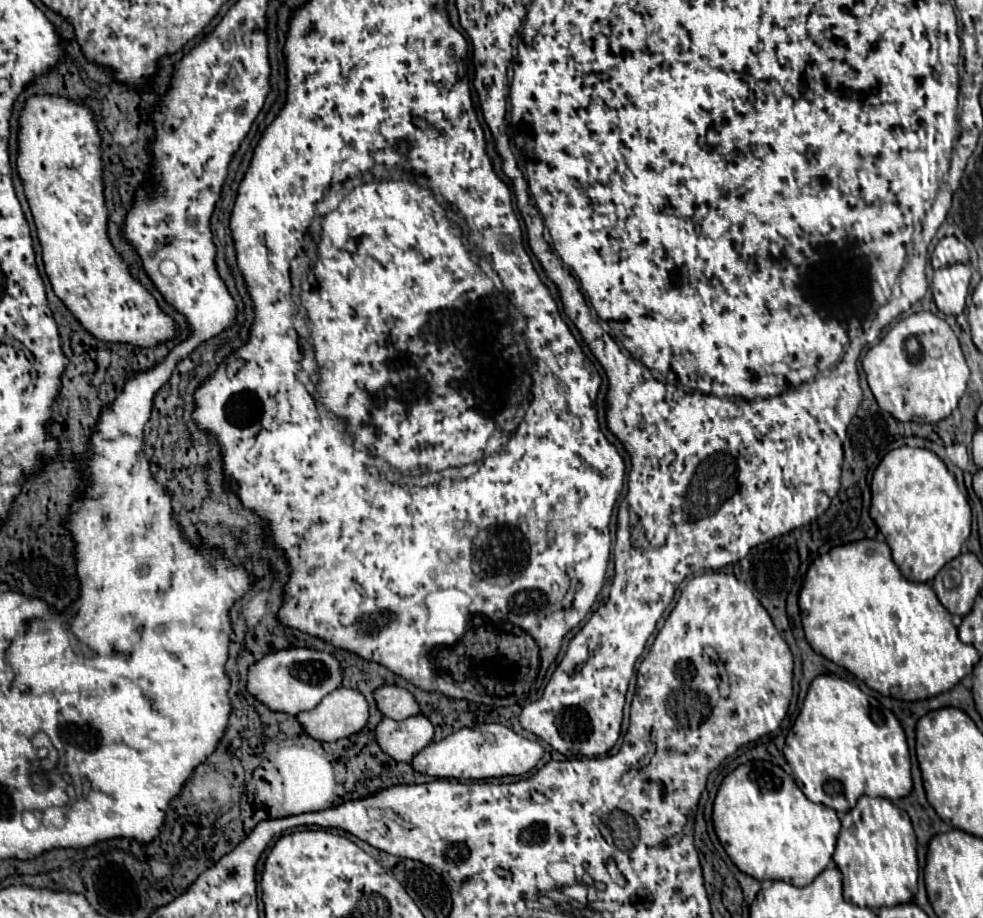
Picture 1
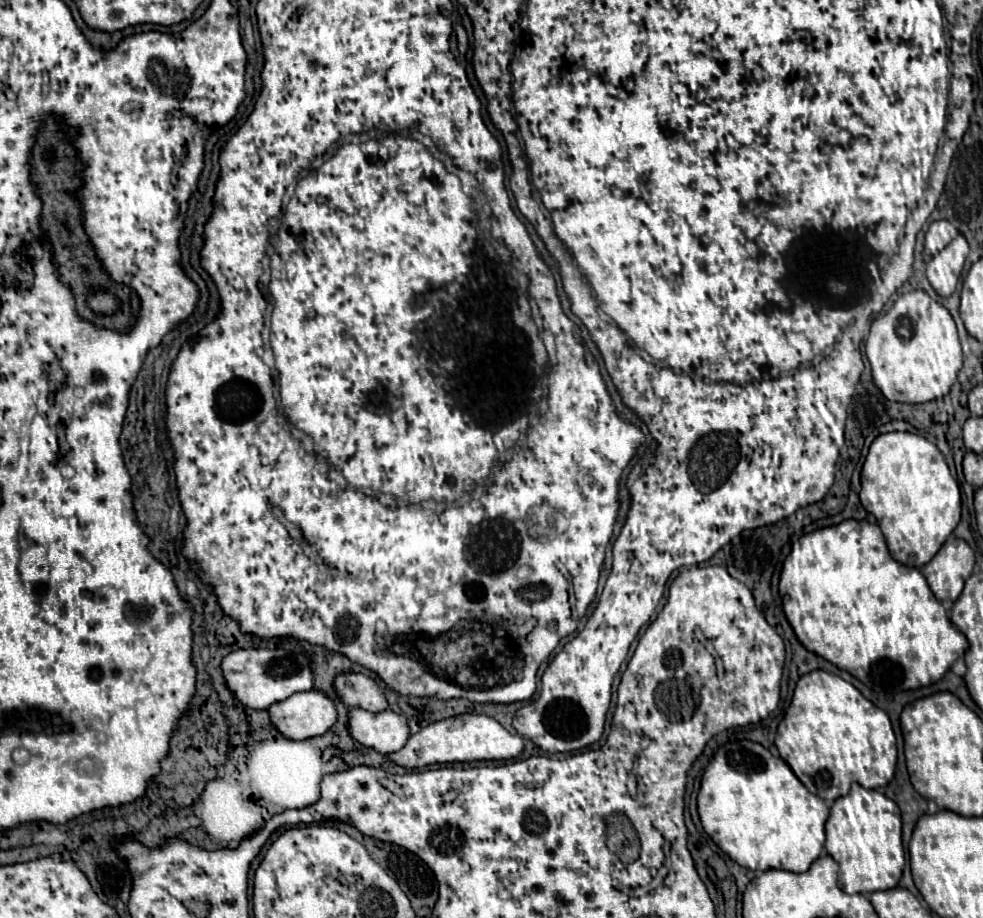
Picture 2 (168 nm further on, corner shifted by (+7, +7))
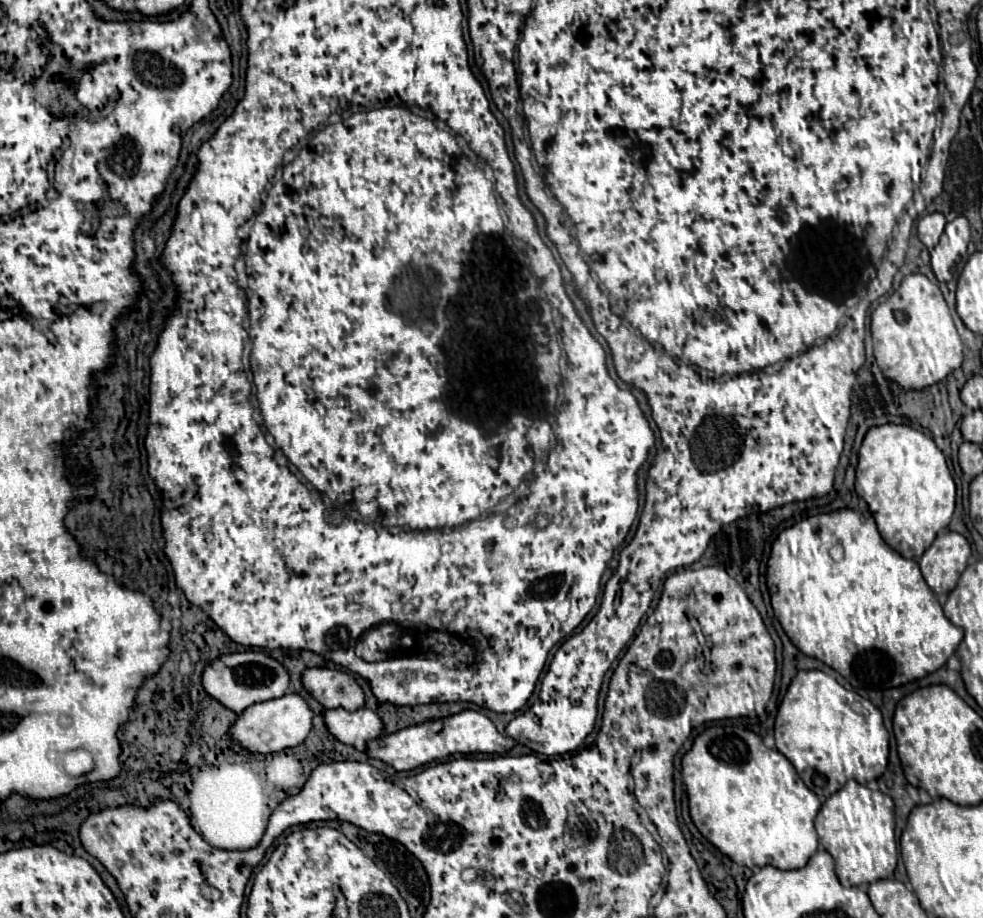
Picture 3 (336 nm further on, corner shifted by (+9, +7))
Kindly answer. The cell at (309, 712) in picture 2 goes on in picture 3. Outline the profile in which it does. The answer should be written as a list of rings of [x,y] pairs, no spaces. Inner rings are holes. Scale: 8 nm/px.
[[[286,693],[284,697],[254,703],[248,709],[244,709],[228,727],[228,737],[250,753],[276,753],[300,745],[312,729],[312,717],[314,713],[308,709],[306,701],[300,695]]]

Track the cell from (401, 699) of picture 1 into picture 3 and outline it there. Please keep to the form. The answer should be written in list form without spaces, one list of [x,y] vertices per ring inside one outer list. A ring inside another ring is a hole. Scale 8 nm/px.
[[[306,669],[302,673],[302,685],[326,709],[344,707],[348,711],[356,711],[358,707],[364,707],[360,685],[340,669]]]

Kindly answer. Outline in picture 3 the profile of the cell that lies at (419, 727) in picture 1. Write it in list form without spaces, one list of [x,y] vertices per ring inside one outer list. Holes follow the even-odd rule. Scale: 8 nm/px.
[[[342,707],[326,709],[324,723],[340,743],[352,745],[358,751],[364,751],[366,741],[376,739],[384,733],[378,715],[366,707],[360,707],[356,711],[346,711]]]

